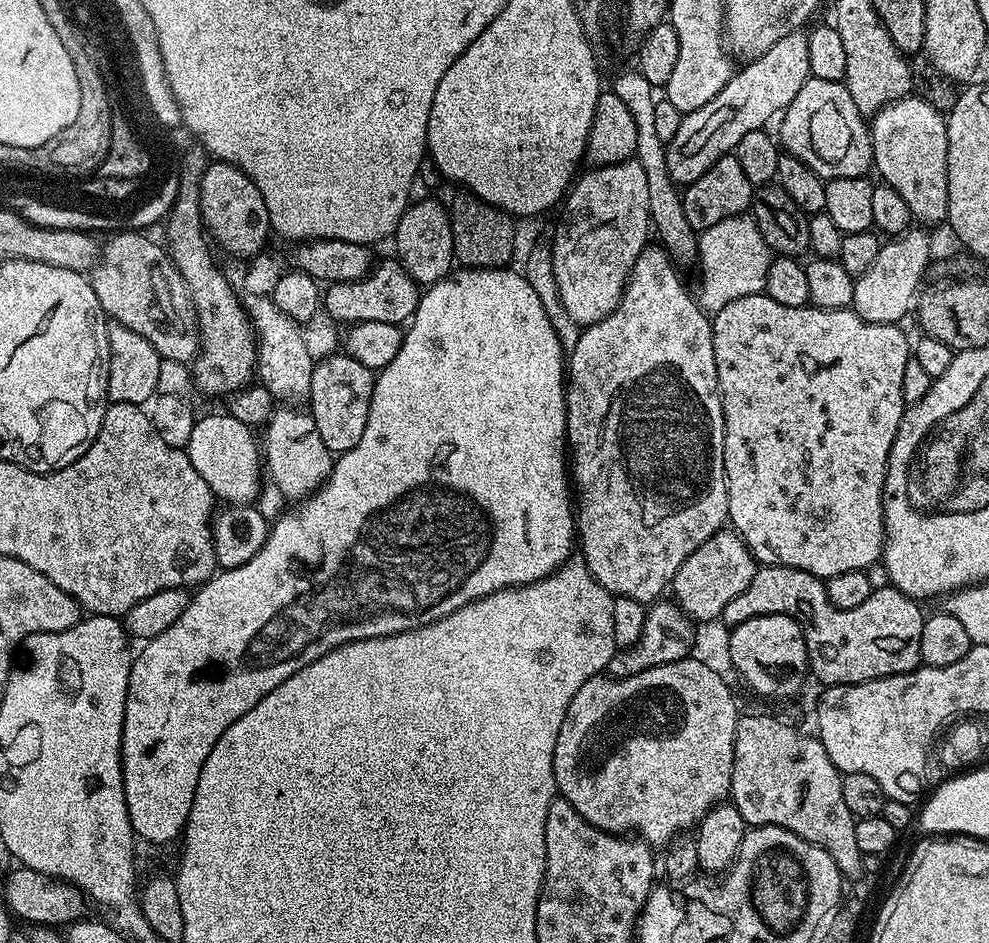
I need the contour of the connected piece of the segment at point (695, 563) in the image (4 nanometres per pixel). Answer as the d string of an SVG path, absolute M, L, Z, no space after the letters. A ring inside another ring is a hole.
M721 530L710 538L706 538L706 542L702 542L702 546L698 546L698 550L694 550L694 554L690 554L690 558L686 558L686 562L682 562L682 566L678 566L678 574L674 574L670 592L676 595L674 597L676 607L689 620L693 622L718 620L724 615L726 602L738 598L738 594L742 594L742 590L746 590L746 586L750 586L750 578L754 578L757 567L757 560L752 557L750 550L742 542L742 538L738 533L731 530Z

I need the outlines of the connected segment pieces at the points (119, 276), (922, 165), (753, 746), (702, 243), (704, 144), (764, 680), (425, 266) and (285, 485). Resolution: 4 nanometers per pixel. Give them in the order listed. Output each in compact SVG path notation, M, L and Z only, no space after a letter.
M120 230L103 245L100 259L90 273L92 289L98 294L98 302L102 306L105 317L115 323L134 330L134 334L142 334L154 350L158 350L161 360L173 360L188 364L196 359L200 350L200 330L196 326L196 312L192 308L192 299L188 293L186 282L172 264L163 243L155 244L143 231Z
M909 94L871 117L870 131L872 162L879 179L902 194L902 202L910 206L913 221L924 226L943 225L948 218L948 122L945 113L934 110L934 106L919 94Z
M744 716L736 721L734 738L734 770L732 771L731 803L742 814L745 825L769 824L790 830L806 842L826 850L838 866L841 877L856 882L865 875L864 853L858 850L858 837L854 835L857 817L850 814L846 801L842 799L842 773L830 762L830 754L815 735L807 736L792 724L776 716Z
M751 215L731 216L718 226L710 226L698 236L698 265L700 264L700 292L698 303L705 312L714 314L734 298L758 296L764 292L764 283L774 256L762 238Z
M803 31L786 34L786 38L774 42L766 54L747 61L743 67L741 72L740 69L733 71L730 82L726 82L706 106L687 113L678 126L678 134L667 141L666 166L677 186L687 186L702 178L718 158L735 150L746 134L761 131L794 102L798 90L802 90L812 76L808 36Z
M782 614L750 618L748 622L742 622L731 629L729 644L735 674L737 672L758 695L784 700L803 689L810 665L804 632L797 620Z
M436 200L409 203L394 233L396 252L400 265L421 286L436 284L454 268L454 239L451 233L449 209Z
M280 406L273 411L272 417L268 419L264 440L262 436L262 458L266 463L266 468L272 471L271 483L278 486L278 490L292 502L299 502L305 496L311 496L325 480L332 474L334 463L334 453L322 442L322 434L314 426L314 418L307 411L296 406Z

